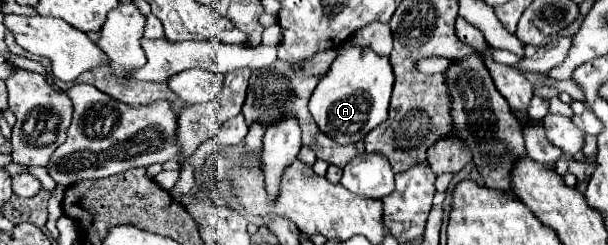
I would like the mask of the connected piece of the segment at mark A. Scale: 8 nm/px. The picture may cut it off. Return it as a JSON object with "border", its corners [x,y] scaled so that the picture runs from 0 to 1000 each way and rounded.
{"border":[[[567,176],[554,208],[554,241],[541,273],[535,306],[528,306],[512,412],[508,453],[518,502],[528,518],[535,551],[561,592],[587,584],[600,567],[600,551],[617,527],[623,502],[637,486],[637,437],[646,363],[646,273],[640,233],[620,224],[607,192],[590,192],[581,176]]]}

